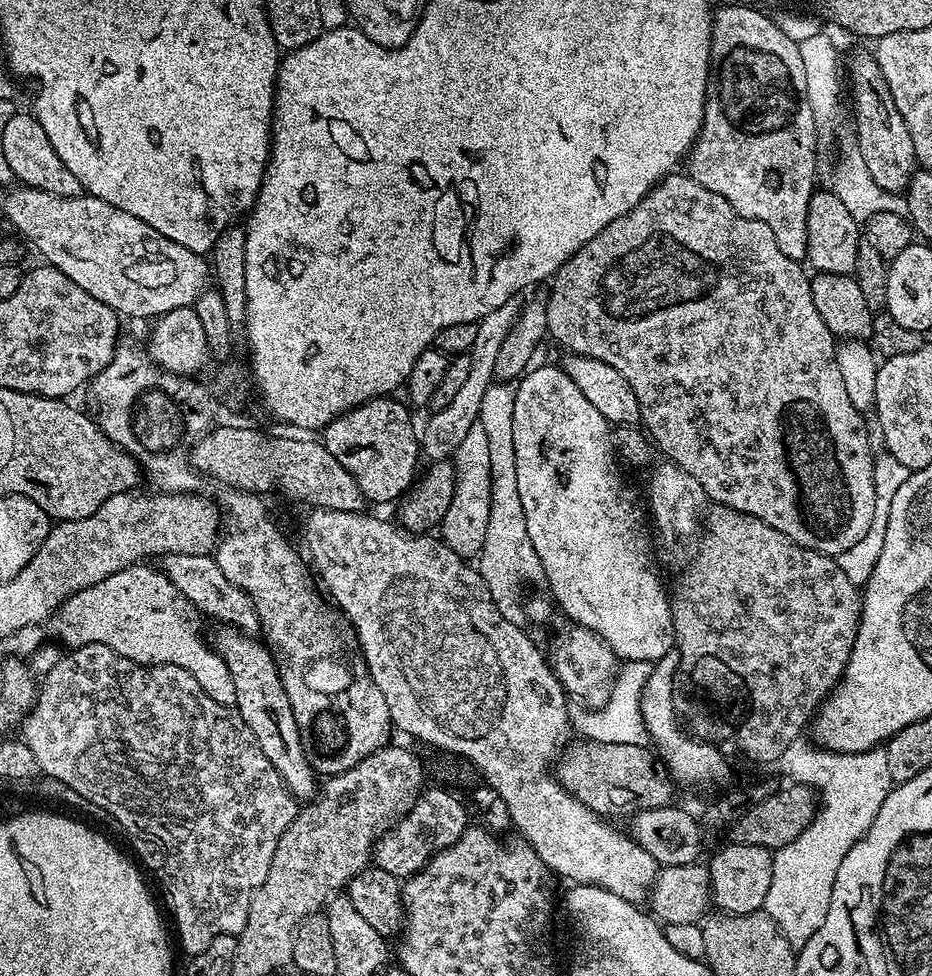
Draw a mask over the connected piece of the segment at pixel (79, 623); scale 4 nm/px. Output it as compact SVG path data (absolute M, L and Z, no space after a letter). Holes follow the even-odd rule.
M147 563L133 564L130 568L110 574L102 582L83 588L62 601L60 607L40 626L18 629L3 641L2 646L16 658L28 658L31 652L40 648L44 632L56 640L68 644L69 649L81 648L87 644L110 646L118 654L139 664L169 664L186 670L202 686L202 690L214 702L235 705L236 687L226 662L212 647L188 625L180 609L182 597L159 567L147 568ZM44 630L44 632L43 632Z

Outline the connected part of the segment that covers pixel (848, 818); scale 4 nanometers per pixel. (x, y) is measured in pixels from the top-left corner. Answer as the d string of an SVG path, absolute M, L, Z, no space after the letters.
M806 740L790 742L783 763L788 764L788 772L792 775L789 777L815 790L822 803L810 826L806 826L794 842L775 849L772 857L774 878L770 878L770 890L766 890L762 909L778 926L786 942L797 950L803 950L814 930L826 922L826 910L830 910L830 898L842 858L864 839L878 810L882 810L882 802L886 802L894 787L883 747L871 748L869 752L829 752L815 743L807 744Z

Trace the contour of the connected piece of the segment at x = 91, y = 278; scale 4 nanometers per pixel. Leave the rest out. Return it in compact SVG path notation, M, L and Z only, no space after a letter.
M23 186L9 187L6 193L5 218L21 232L19 235L25 241L28 239L40 251L44 259L41 261L66 274L66 278L82 286L90 298L110 306L121 317L133 316L136 320L151 321L165 316L170 310L192 308L209 287L210 264L201 253L186 250L186 246L178 246L178 242L170 242L170 238L158 234L154 226L146 226L142 218L134 218L134 214L126 214L126 210L118 210L118 206L102 202L102 198L87 194L62 198L58 194L46 194Z

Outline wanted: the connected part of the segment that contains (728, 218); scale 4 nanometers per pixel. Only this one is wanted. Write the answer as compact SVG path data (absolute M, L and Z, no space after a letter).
M687 174L665 176L626 214L614 218L582 250L578 250L562 265L552 277L552 293L546 296L546 322L548 336L556 339L569 353L578 356L598 358L606 366L614 366L626 382L630 382L634 394L638 394L642 428L657 449L665 452L667 459L694 474L702 486L705 497L713 505L733 508L747 516L782 530L786 538L798 542L815 552L837 558L860 538L866 536L866 530L874 517L875 506L875 466L874 451L868 441L868 432L860 428L862 413L854 408L846 394L842 373L836 361L837 337L822 322L822 314L814 307L814 294L809 273L804 273L805 265L799 260L786 258L778 247L778 238L766 222L751 220L736 212L734 206L722 194L706 190L694 182Z

